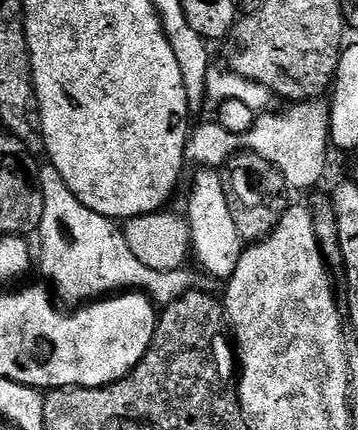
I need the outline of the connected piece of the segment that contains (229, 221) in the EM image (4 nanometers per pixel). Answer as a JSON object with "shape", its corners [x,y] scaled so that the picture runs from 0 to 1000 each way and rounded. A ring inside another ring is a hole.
{"shape":[[[564,391],[539,421],[528,477],[517,488],[525,519],[539,533],[542,595],[575,630],[617,653],[634,653],[665,619],[684,581],[684,563],[656,521],[656,491],[637,453],[631,423],[615,400]]]}

